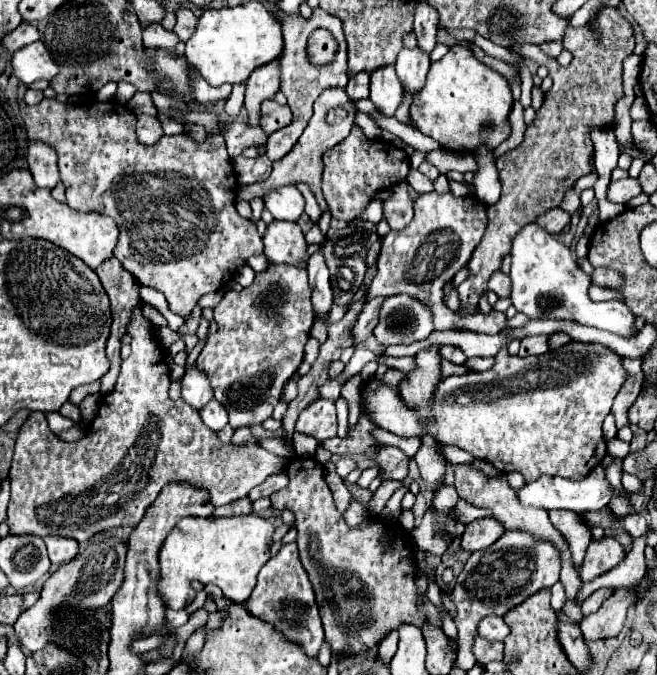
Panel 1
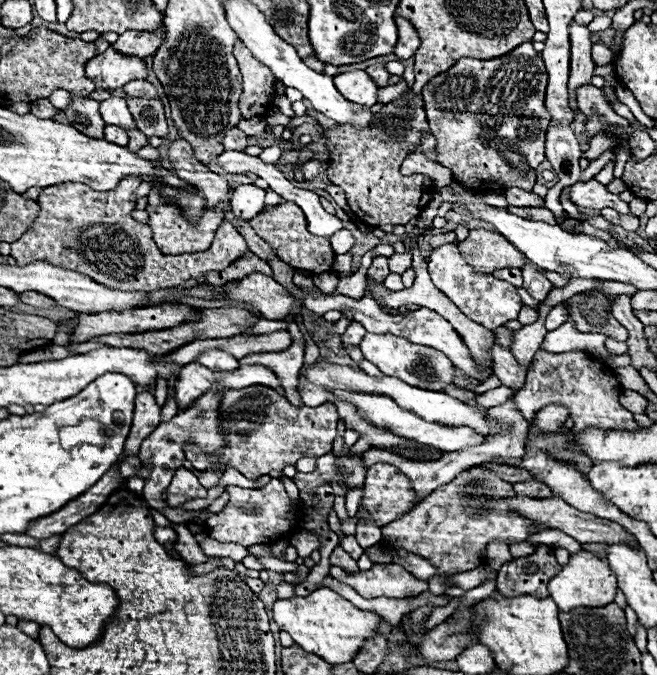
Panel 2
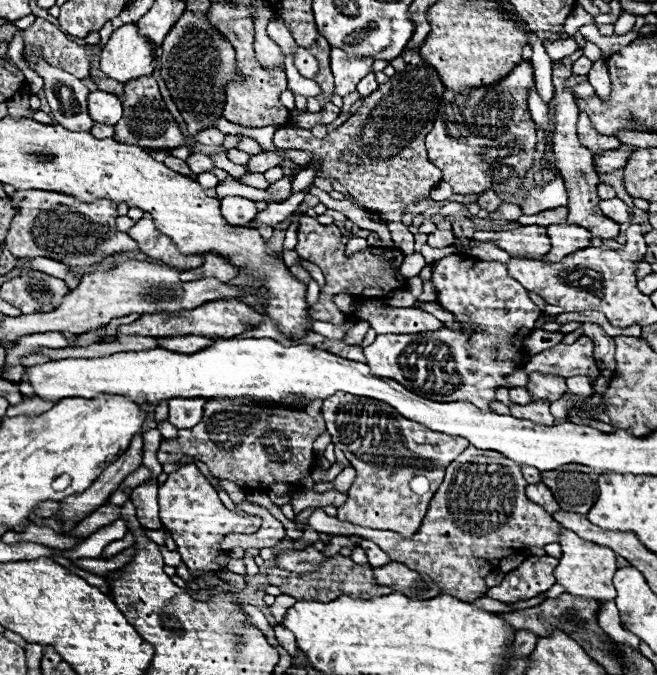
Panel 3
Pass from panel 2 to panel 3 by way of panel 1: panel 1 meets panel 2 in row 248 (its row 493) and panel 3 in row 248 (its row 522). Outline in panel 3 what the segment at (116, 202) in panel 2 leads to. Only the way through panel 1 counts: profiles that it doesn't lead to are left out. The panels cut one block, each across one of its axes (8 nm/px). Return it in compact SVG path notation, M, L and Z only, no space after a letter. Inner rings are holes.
M14 192L10 196L16 216L6 234L6 248L16 258L50 256L62 260L70 268L90 268L104 256L124 250L138 250L138 244L116 228L116 204L110 200L98 200L94 204L82 204L72 196L60 192Z

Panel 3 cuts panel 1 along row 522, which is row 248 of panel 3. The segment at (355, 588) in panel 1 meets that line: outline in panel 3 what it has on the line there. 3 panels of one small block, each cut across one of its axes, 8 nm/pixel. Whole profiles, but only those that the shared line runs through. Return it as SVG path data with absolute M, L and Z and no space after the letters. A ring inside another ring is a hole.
M302 214L300 218L300 228L298 228L298 244L296 244L296 252L300 258L306 258L310 262L314 262L316 266L322 268L326 284L320 290L320 298L318 304L310 306L310 318L312 320L322 320L322 322L332 322L336 326L342 326L344 322L348 322L348 314L340 312L338 306L334 304L334 296L336 294L350 294L352 298L358 300L368 300L368 298L386 298L392 290L404 288L406 278L400 274L400 266L404 260L404 254L396 248L374 248L368 246L360 252L354 254L346 254L346 244L340 242L342 232L336 224L324 226L320 224L316 218L310 218L306 214Z

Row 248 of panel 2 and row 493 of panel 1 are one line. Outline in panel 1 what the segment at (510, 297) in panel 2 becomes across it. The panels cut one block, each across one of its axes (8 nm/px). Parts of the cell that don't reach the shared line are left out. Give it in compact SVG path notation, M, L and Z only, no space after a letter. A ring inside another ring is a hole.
M442 484L442 486L434 492L432 506L434 506L438 512L448 514L448 512L452 512L452 510L454 510L454 506L456 506L456 502L458 502L458 500L460 500L460 496L458 496L456 488L454 488L454 486L450 486L450 484Z

